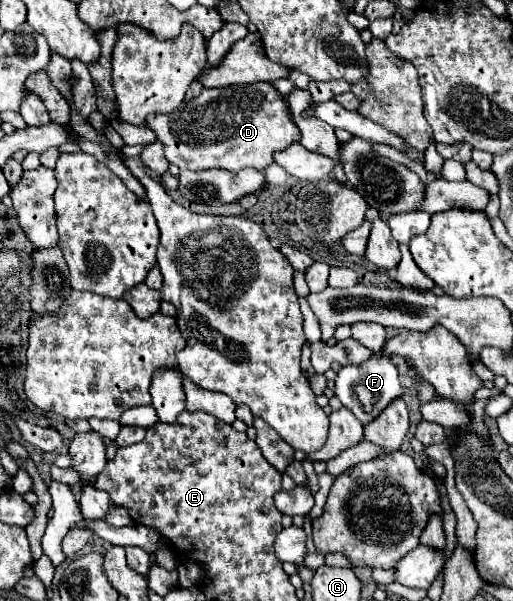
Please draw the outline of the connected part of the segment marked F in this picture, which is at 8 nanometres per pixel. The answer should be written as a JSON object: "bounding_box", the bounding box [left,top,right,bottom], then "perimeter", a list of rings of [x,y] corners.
{"bounding_box":[336,353,402,425],"perimeter":[[[374,353],[368,361],[362,365],[346,365],[336,375],[336,397],[342,401],[344,407],[348,407],[358,421],[368,425],[380,411],[398,395],[402,395],[402,387],[398,381],[398,369],[390,361],[390,357],[382,357],[382,353]]]}

